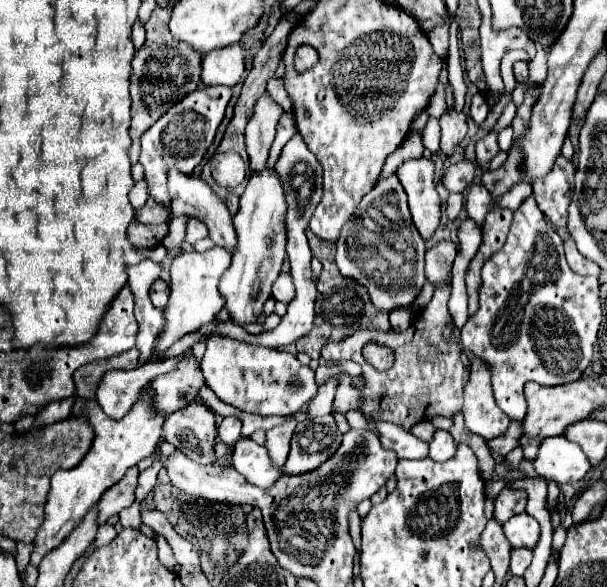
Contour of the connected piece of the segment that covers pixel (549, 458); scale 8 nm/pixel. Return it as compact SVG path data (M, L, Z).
M557 436L543 440L539 456L535 458L535 470L545 480L573 484L587 476L591 462L579 444L567 440L565 436Z

